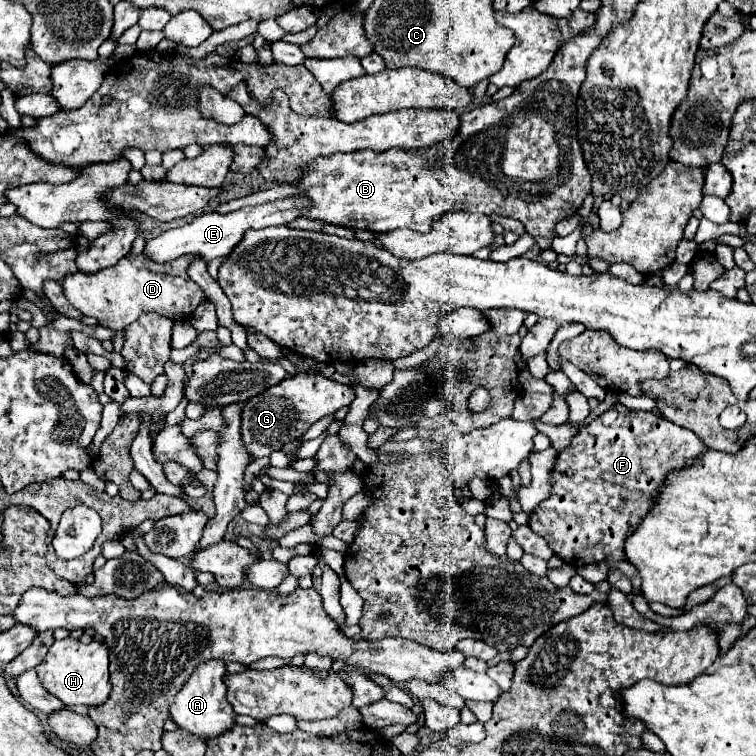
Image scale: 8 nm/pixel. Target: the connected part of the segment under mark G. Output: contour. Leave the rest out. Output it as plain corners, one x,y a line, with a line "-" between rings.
320,372
288,376
280,384
264,390
244,404
240,426
242,442
254,458
270,456
272,452
282,450
284,444
298,440
314,422
348,406
352,400
354,390
348,384
338,384

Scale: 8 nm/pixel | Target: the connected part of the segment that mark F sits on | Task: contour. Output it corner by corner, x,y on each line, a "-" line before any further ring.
608,410
594,418
588,426
580,428
570,446
558,454
552,494
530,516
530,528
550,544
554,554
558,554
566,564
574,568
606,560
622,562
626,560
624,542
628,534
632,534
632,530
636,530
636,526
640,526
646,514
654,508
654,500
660,494
666,476
672,470
696,464
698,456
706,450
708,448
704,442
700,442
692,430
684,430
682,426
672,424
654,412
630,412
624,416
618,410

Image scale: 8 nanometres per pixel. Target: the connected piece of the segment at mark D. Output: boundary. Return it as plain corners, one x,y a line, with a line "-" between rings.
144,254
140,256
126,256
116,262
112,268
104,268
96,274
76,272
62,280
64,294
68,302
80,310
84,316
94,316
102,326
112,330
124,330
142,312
156,312
166,316
174,322
186,320
204,300
204,292
196,282
192,282
186,274
186,266
192,262
194,256
180,256
170,264
152,264

